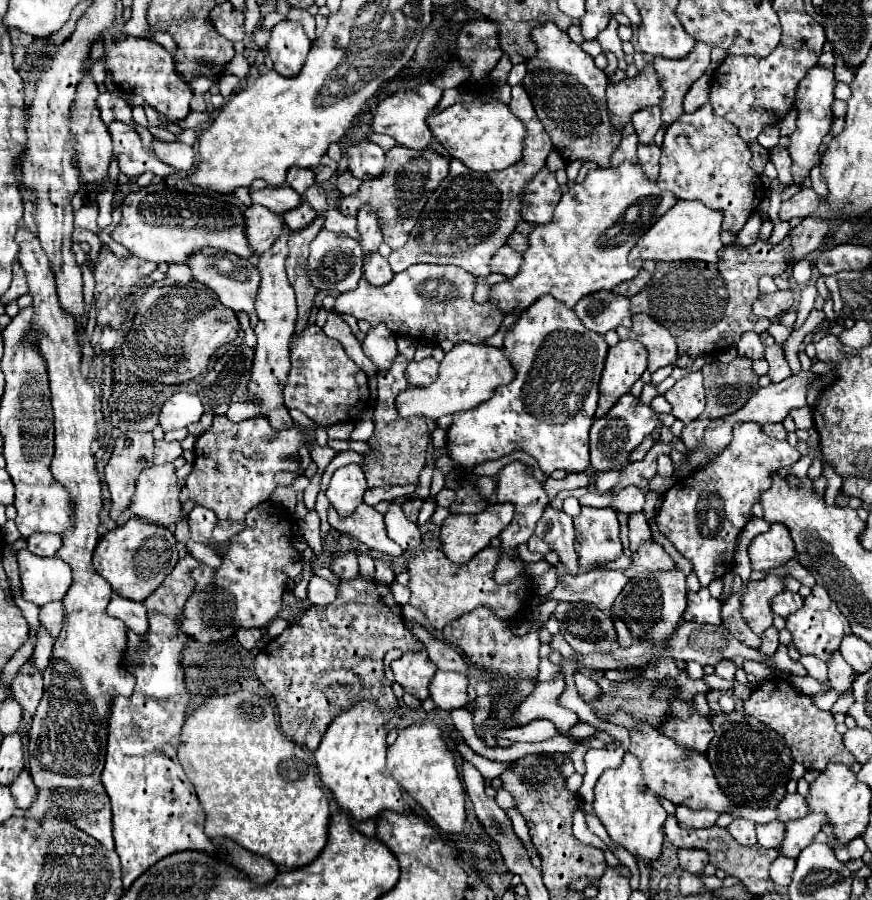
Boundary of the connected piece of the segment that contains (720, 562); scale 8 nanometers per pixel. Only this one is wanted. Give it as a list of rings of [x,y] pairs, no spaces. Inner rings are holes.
[[[737,423],[731,443],[711,459],[711,465],[701,467],[695,479],[677,481],[675,487],[663,495],[659,529],[677,551],[693,563],[693,573],[699,577],[701,587],[707,587],[713,579],[723,577],[735,567],[733,553],[737,535],[751,519],[751,507],[759,503],[761,493],[771,487],[773,473],[791,467],[799,457],[795,447],[765,435],[757,423]]]

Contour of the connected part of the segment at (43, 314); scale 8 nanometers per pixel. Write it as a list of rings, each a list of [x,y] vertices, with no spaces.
[[[19,223],[17,231],[17,243],[19,243],[19,263],[27,271],[27,283],[29,283],[29,295],[33,297],[33,309],[35,317],[31,319],[31,331],[29,337],[35,341],[35,347],[39,355],[45,361],[47,375],[49,375],[49,387],[51,387],[51,405],[55,415],[55,457],[51,461],[51,473],[53,477],[67,487],[71,501],[75,505],[73,511],[73,527],[63,535],[63,547],[57,553],[65,563],[71,565],[73,571],[73,585],[67,591],[63,605],[65,605],[65,624],[60,636],[53,647],[53,667],[45,671],[45,693],[37,707],[37,713],[33,717],[31,729],[29,729],[29,773],[39,789],[37,801],[27,809],[25,817],[41,819],[45,811],[57,811],[59,815],[65,815],[73,819],[77,827],[93,835],[99,843],[103,843],[109,851],[115,849],[113,841],[113,827],[111,827],[111,805],[109,797],[101,785],[101,771],[105,763],[105,747],[107,747],[107,713],[109,703],[115,695],[129,697],[133,693],[135,681],[131,673],[121,671],[121,655],[125,651],[125,639],[127,639],[127,627],[119,619],[113,619],[107,615],[107,605],[113,595],[111,585],[95,571],[91,557],[99,543],[99,511],[103,507],[101,499],[101,483],[95,469],[95,455],[91,451],[91,443],[97,439],[97,417],[95,417],[95,391],[89,383],[89,379],[81,373],[81,347],[79,347],[79,333],[77,333],[77,321],[75,317],[65,311],[59,305],[57,297],[57,285],[55,285],[55,273],[51,269],[51,263],[41,249],[41,243],[35,233],[31,233],[23,223]]]

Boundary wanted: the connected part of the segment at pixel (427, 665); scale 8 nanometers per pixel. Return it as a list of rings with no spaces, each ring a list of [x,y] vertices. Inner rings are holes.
[[[425,649],[421,651],[409,651],[403,653],[401,659],[391,663],[395,681],[409,693],[413,693],[417,699],[429,697],[429,679],[435,675],[437,667],[433,661],[429,661],[429,655]]]

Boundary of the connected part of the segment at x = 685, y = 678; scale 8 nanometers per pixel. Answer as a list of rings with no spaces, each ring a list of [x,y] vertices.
[[[681,673],[681,679],[673,681],[677,683],[677,687],[681,687],[681,695],[685,695],[685,699],[693,699],[695,693],[707,693],[707,687],[703,681],[693,681],[687,673]]]

